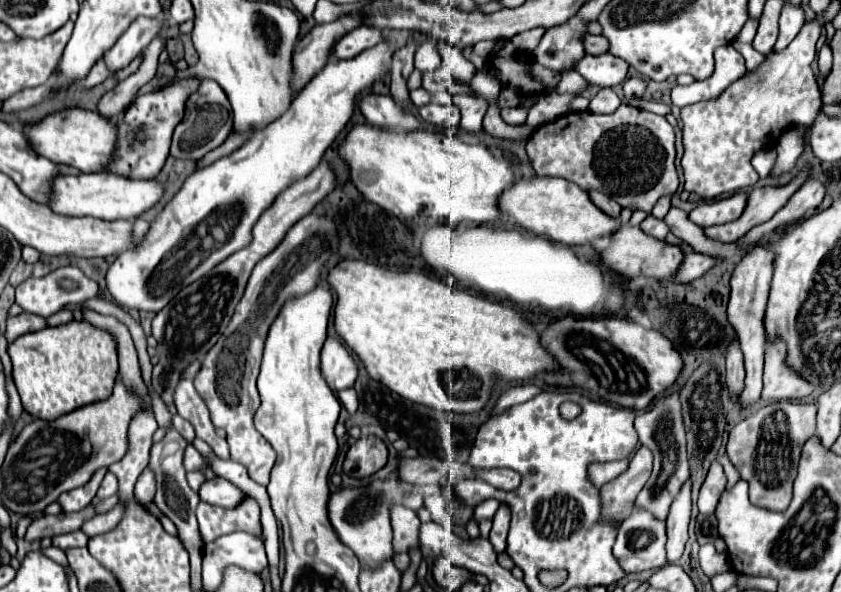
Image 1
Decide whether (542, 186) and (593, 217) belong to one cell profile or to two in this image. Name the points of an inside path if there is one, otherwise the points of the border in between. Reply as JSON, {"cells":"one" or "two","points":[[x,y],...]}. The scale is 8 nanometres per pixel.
{"cells":"one","points":[[564,206]]}

